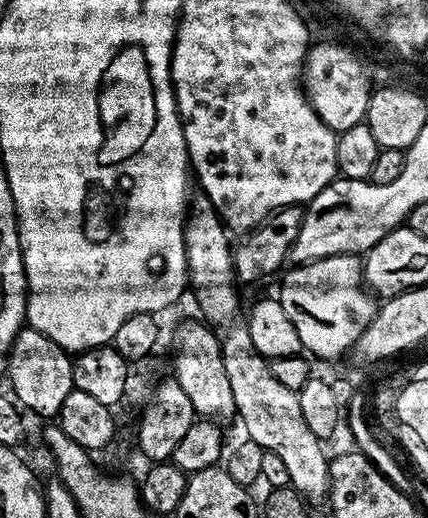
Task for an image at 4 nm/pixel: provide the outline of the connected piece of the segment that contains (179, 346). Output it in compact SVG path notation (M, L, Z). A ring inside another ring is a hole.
M201 319L186 320L175 330L172 376L184 389L184 394L188 394L188 399L199 417L223 422L222 420L235 415L232 385L228 383L228 374L224 374L224 358L219 337L215 329L207 326Z

